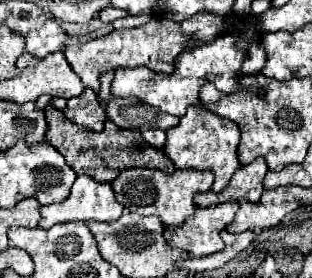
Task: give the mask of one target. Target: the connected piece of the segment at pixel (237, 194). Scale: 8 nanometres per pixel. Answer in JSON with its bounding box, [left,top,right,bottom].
[194,157,268,207]

